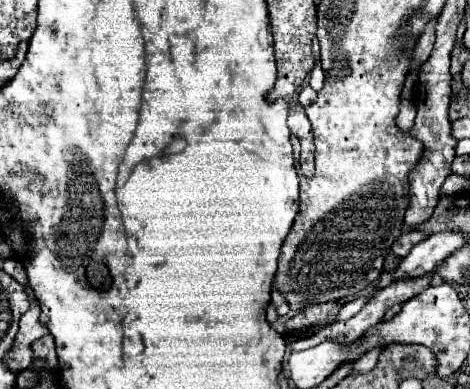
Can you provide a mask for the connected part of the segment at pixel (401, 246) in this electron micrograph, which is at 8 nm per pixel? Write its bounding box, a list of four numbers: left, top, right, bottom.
[392,231,428,257]

